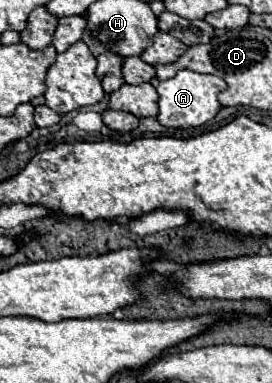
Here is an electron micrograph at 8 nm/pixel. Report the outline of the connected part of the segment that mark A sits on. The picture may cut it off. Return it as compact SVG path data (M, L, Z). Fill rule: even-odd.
M182 69L172 79L166 79L156 87L158 107L160 107L156 119L164 127L178 127L178 129L200 127L220 111L218 93L224 89L226 89L226 83L216 75L204 75L190 69Z

